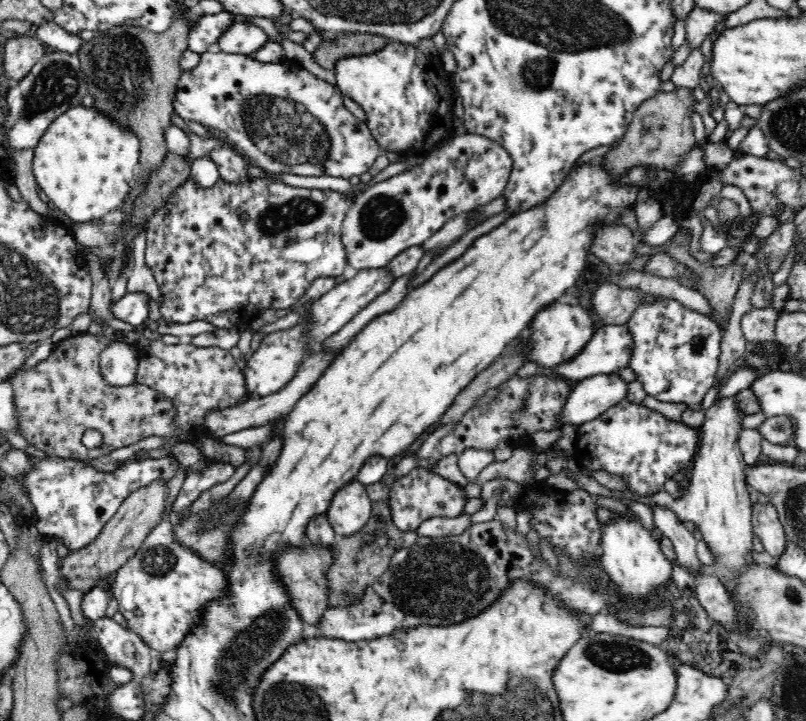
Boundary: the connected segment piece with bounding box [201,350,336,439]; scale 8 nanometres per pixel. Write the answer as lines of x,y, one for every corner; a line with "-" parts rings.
321,350
312,352
312,354
302,362
302,366
300,366
300,370
296,372
296,376
294,376
282,390
278,390
276,394
270,396
259,396
257,399
246,399
228,408
210,411
205,414
201,422
201,424
203,424
201,428
205,430
205,434
207,434
208,437
220,439
222,436
238,432
243,428
262,426
269,420
277,419
280,415
288,414
288,412
296,406
298,399
304,396
304,394
314,386
317,378
328,368
334,356
336,356
336,354
332,352
321,352

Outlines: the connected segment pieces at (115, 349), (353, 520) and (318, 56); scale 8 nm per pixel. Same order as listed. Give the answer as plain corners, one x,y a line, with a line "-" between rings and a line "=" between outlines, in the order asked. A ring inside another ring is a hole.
130,339
123,342
111,341
99,356
102,376
110,385
134,384
138,370
139,348
=
359,481
342,485
334,493
325,512
334,532
344,537
357,533
371,515
371,501
365,486
=
366,32
339,33
326,39
311,55
324,70
335,70
336,62
348,56
362,56
386,48
392,40

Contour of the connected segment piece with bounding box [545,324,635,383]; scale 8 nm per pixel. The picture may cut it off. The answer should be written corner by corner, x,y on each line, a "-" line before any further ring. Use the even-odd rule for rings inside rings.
599,324
590,343
585,347
582,353
574,358
574,360
545,370
554,373
554,375
560,375
560,377
564,377
564,379
575,383
590,378
591,376
612,374
630,367
630,360
632,360
634,352
634,336
631,335
628,325

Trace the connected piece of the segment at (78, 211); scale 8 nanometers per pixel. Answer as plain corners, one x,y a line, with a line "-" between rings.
76,106
55,118
35,146
32,171
37,184
56,208
75,223
84,223
100,220
126,202
139,163
138,135
96,108

